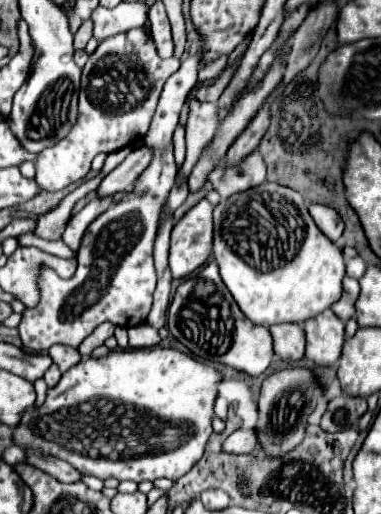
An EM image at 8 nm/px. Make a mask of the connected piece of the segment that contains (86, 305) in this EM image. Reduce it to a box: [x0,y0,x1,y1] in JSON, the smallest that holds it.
[19,53,201,353]

